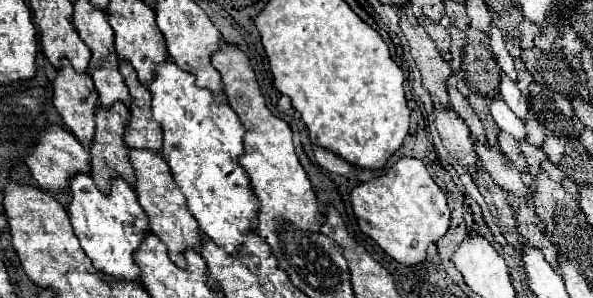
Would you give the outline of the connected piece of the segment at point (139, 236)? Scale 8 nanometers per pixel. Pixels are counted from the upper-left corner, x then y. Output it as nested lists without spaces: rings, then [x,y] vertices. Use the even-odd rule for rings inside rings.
[[[78,174],[70,180],[70,222],[80,240],[82,250],[92,260],[94,268],[120,282],[138,282],[140,268],[134,260],[134,252],[150,232],[148,216],[142,210],[136,192],[122,180],[112,182],[110,194],[102,194],[88,174]]]

